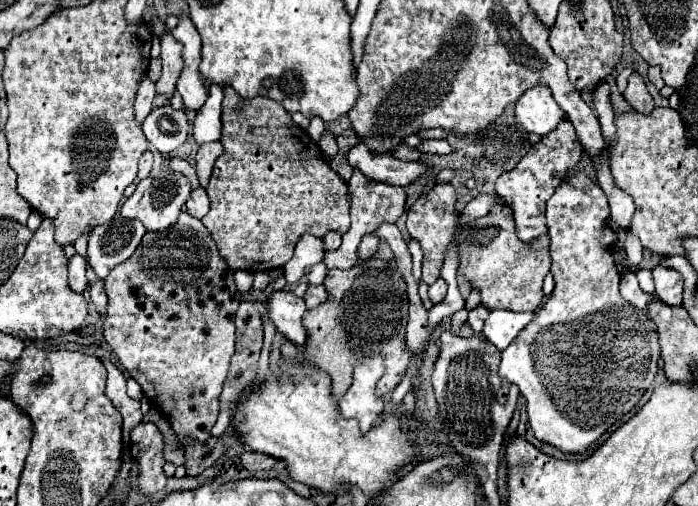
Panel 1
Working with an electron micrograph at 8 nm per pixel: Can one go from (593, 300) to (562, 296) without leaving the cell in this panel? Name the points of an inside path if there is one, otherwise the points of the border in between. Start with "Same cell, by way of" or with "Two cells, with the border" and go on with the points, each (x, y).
Same cell, by way of (578, 290)

